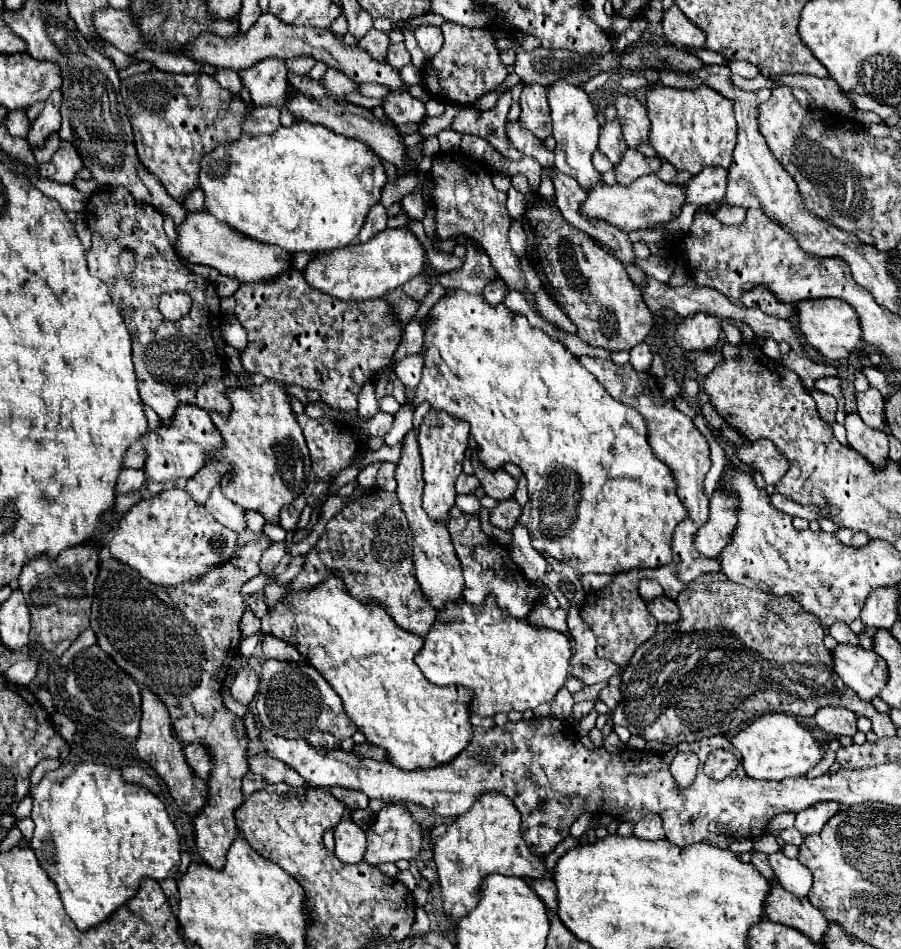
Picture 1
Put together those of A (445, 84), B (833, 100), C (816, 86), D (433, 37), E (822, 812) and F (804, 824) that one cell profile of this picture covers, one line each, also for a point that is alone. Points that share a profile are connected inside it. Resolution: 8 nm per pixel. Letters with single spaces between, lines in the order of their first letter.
A
B C
D
E F

